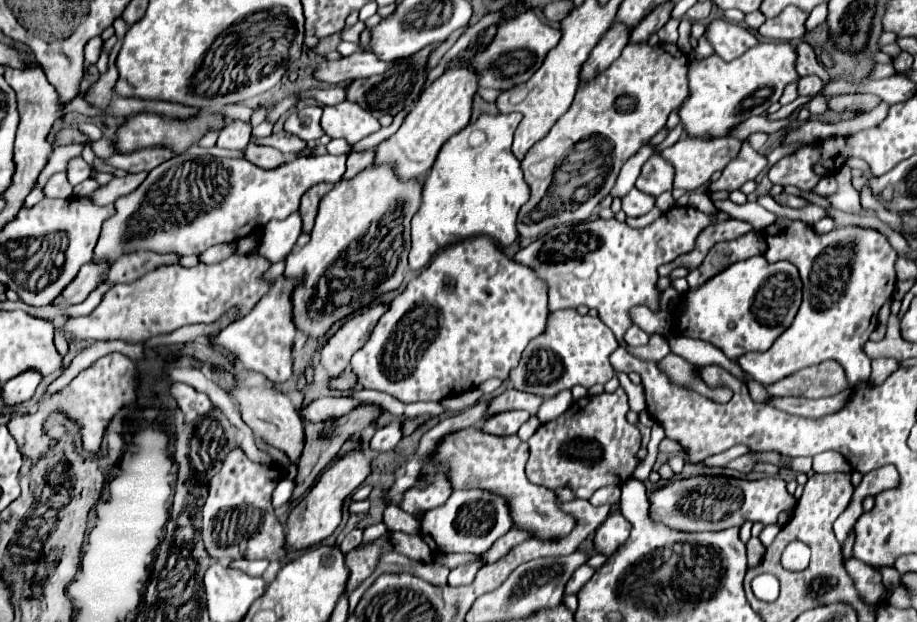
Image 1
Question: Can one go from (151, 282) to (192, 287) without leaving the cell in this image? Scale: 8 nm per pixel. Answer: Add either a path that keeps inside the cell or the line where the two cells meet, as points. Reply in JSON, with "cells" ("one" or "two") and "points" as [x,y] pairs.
{"cells":"one","points":[[170,288]]}

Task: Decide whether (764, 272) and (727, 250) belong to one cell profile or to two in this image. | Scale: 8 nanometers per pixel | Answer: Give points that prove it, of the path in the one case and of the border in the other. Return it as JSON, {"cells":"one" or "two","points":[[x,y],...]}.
{"cells":"two","points":[[723,271],[726,270],[726,267],[730,267],[730,265],[738,261],[744,261],[744,259],[749,259],[756,255],[763,255]]}

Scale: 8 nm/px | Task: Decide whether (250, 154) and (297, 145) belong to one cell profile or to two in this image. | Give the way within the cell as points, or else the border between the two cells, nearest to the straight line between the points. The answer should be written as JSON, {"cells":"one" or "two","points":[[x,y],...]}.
{"cells":"two","points":[[256,139],[256,142],[258,144],[262,146],[275,147],[276,149],[278,149],[278,151],[281,151],[283,154],[287,156]]}

